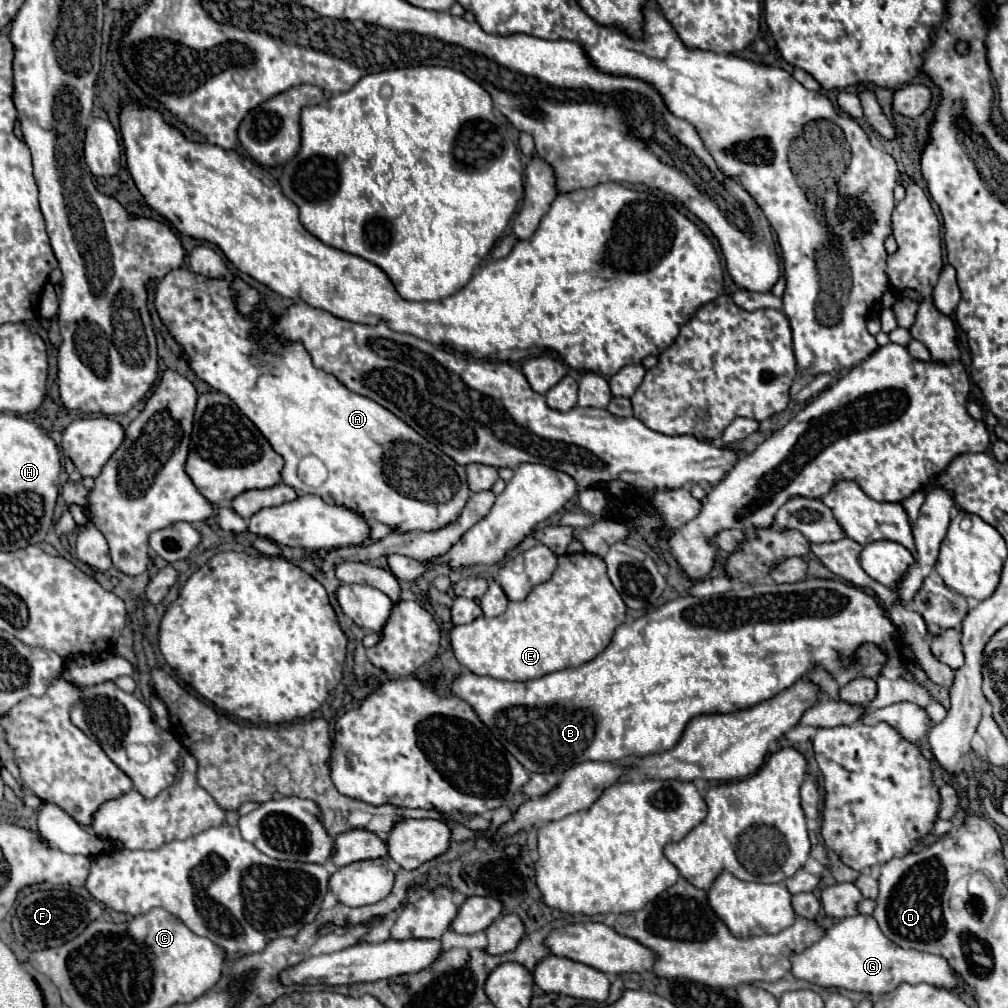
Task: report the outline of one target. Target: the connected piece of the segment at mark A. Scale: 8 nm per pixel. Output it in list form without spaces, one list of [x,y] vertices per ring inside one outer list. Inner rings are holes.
[[[177,268],[177,270],[169,272],[163,280],[157,282],[155,308],[157,308],[157,312],[159,312],[161,320],[163,320],[163,324],[169,328],[171,336],[183,346],[183,350],[185,350],[185,354],[187,354],[187,358],[189,358],[191,370],[193,370],[201,380],[205,380],[211,388],[215,388],[215,390],[227,394],[227,396],[239,406],[239,410],[243,410],[243,414],[259,428],[259,432],[267,438],[267,442],[271,444],[271,448],[285,460],[285,466],[283,466],[283,470],[281,470],[281,478],[283,478],[285,484],[289,484],[291,488],[301,490],[301,492],[305,492],[305,494],[317,494],[317,496],[323,498],[323,502],[327,502],[327,504],[333,502],[333,504],[337,504],[337,506],[351,508],[351,510],[355,510],[357,514],[361,514],[367,522],[373,522],[373,520],[375,520],[375,522],[387,524],[387,526],[391,526],[393,532],[397,532],[397,534],[405,534],[407,530],[441,530],[443,526],[451,526],[451,522],[455,522],[455,518],[459,518],[463,506],[467,504],[467,498],[471,496],[471,490],[469,490],[469,486],[467,486],[465,468],[459,466],[455,460],[451,460],[447,454],[443,454],[437,446],[433,446],[431,442],[427,442],[421,434],[417,434],[417,432],[415,432],[411,426],[407,426],[403,420],[399,420],[393,412],[389,412],[387,408],[379,406],[377,402],[373,402],[373,400],[369,400],[369,398],[365,398],[365,396],[353,394],[351,390],[347,390],[345,386],[341,386],[331,374],[327,374],[327,372],[315,368],[315,366],[311,364],[311,356],[307,354],[307,350],[305,350],[301,344],[287,344],[287,342],[283,342],[283,344],[279,344],[279,350],[273,348],[273,352],[271,352],[271,350],[265,350],[265,352],[263,352],[263,350],[261,350],[261,344],[259,344],[257,340],[251,340],[251,338],[249,338],[249,334],[253,332],[255,322],[249,320],[249,318],[243,318],[243,316],[235,310],[233,292],[229,290],[229,282],[227,282],[227,280],[209,280],[209,278],[203,278],[203,276],[195,276],[195,274],[189,272],[189,270]],[[311,454],[317,456],[317,458],[327,466],[327,472],[329,472],[329,478],[327,478],[321,486],[317,486],[317,488],[307,486],[307,484],[301,482],[299,476],[297,476],[297,464],[301,462],[301,458],[311,456]]]

